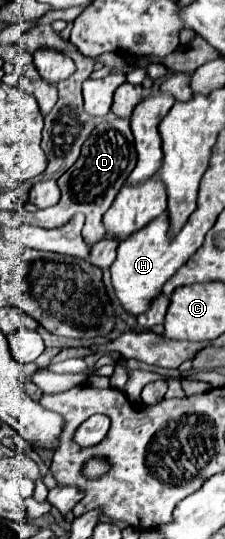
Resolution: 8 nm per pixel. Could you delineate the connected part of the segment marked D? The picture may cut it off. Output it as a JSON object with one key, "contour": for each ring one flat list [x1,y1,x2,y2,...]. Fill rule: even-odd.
{"contour":[[128,118,104,120,94,128,90,138,84,142,82,154,76,160,76,164,58,178,58,186,62,192,60,202,46,210,22,212,22,218,24,218,22,222,40,226,40,228,60,228,68,224,74,214,82,212,86,216,82,236,84,236,84,242,92,246,106,236,106,230,102,226,102,216,112,206,116,194,120,192,124,180,130,176,134,166,136,166,136,150,134,150,134,136,130,132,130,120]]}

